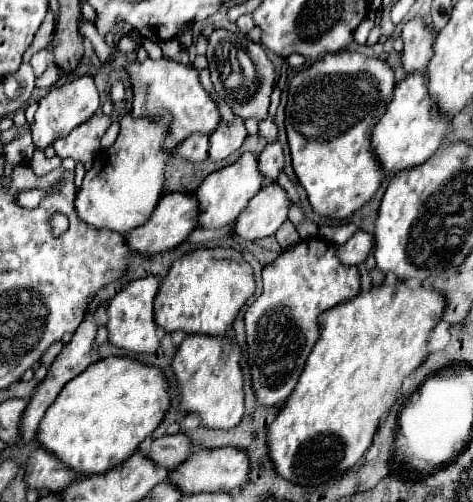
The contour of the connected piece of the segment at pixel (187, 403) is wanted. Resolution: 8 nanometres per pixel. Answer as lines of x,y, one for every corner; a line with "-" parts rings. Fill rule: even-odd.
187,334
181,342
175,358
173,372
181,388
179,408
191,414
199,414
209,428
229,430
237,426
245,412
243,394
243,370
241,370
241,346
235,338
205,338
205,334

